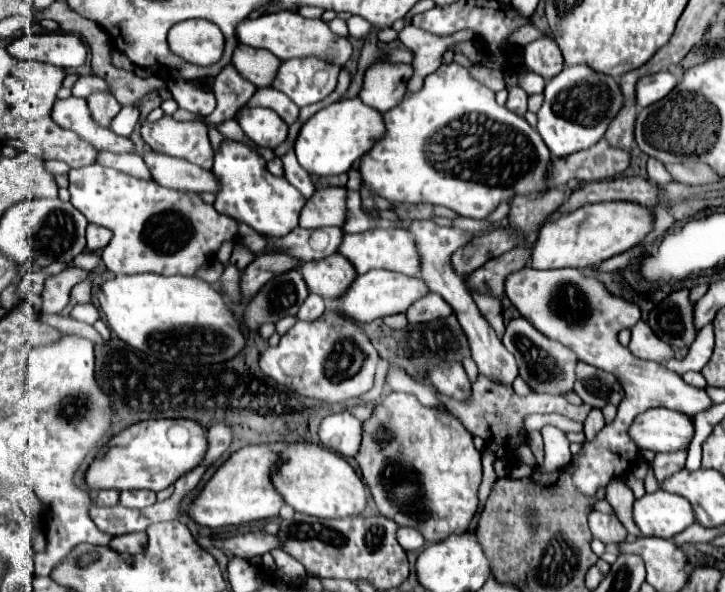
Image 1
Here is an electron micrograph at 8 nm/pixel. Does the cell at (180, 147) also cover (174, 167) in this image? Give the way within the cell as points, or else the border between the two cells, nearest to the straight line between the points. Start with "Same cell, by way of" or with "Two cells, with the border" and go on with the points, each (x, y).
Two cells, with the border (152, 151), (166, 154), (166, 156), (183, 158), (204, 170), (212, 169)

